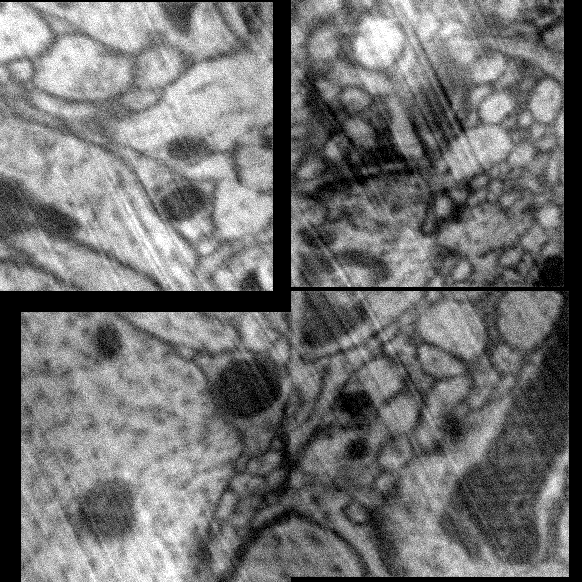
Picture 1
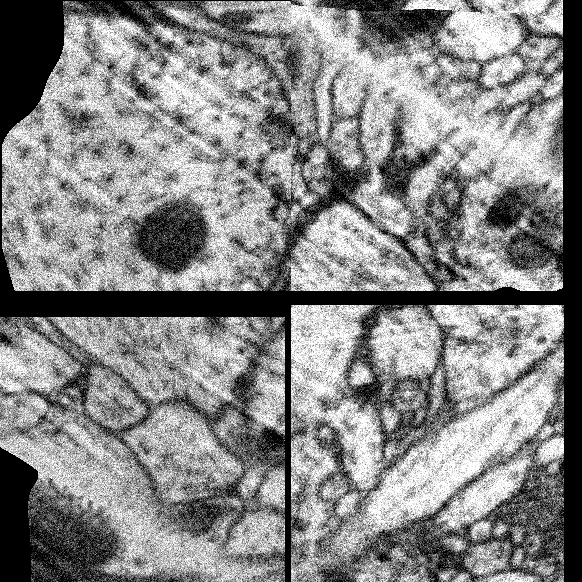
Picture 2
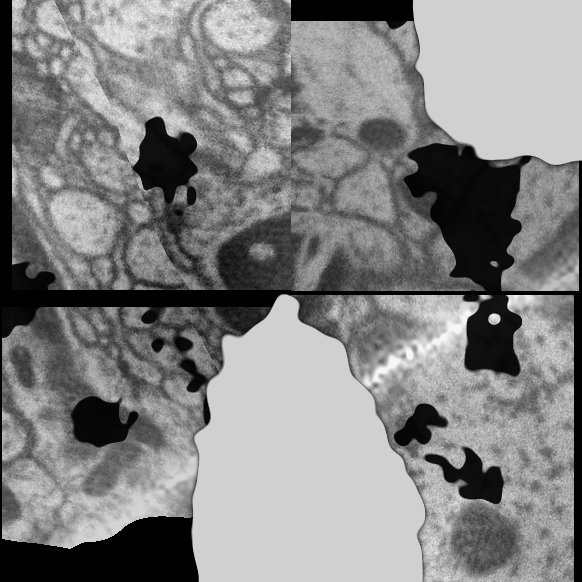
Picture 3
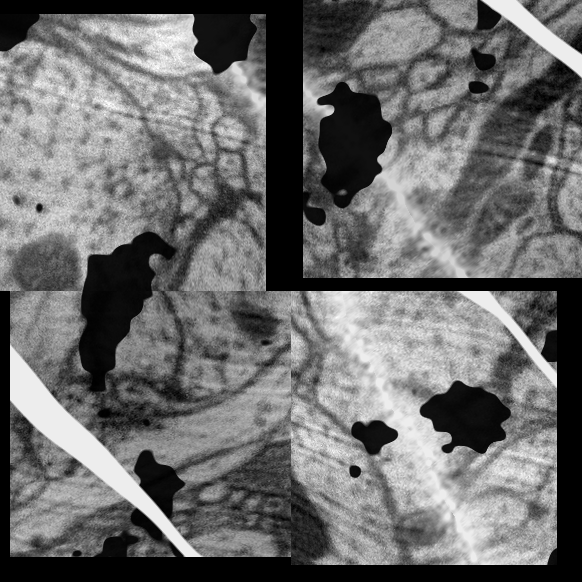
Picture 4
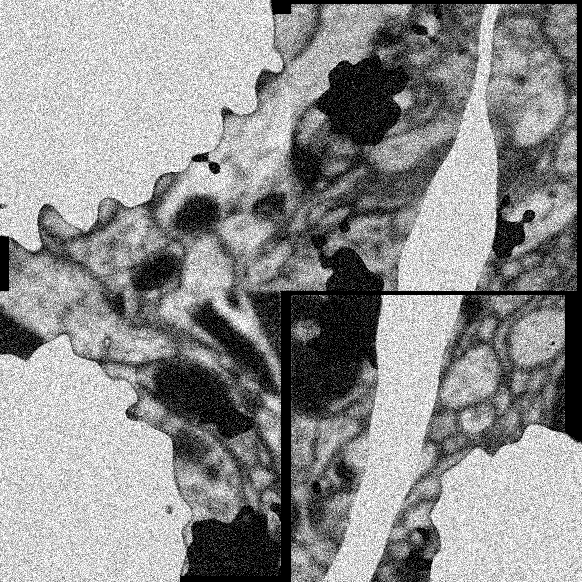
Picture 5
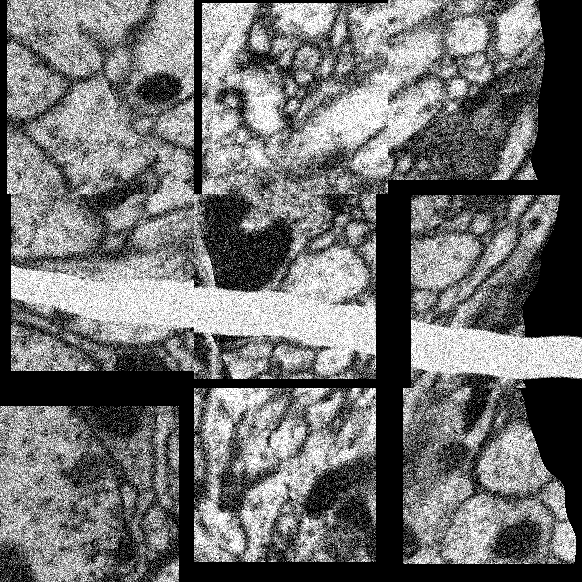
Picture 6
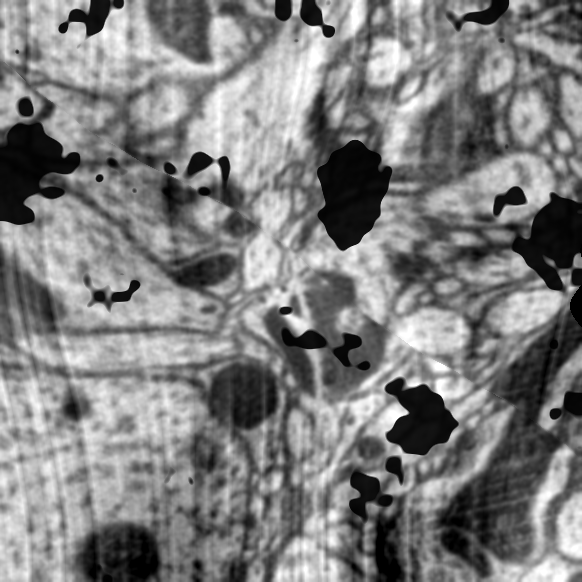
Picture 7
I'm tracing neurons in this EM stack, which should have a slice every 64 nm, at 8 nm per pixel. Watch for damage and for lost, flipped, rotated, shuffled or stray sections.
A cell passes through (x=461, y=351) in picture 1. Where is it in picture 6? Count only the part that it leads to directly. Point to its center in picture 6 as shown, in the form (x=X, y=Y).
(x=322, y=280)

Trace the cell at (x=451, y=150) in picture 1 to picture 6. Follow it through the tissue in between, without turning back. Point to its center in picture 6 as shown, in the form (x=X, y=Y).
(x=395, y=124)

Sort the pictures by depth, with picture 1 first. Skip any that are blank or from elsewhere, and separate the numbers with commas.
1, 7, 5, 3, 6, 2, 4

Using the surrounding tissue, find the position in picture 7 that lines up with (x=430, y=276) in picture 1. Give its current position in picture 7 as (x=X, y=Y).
(x=399, y=287)

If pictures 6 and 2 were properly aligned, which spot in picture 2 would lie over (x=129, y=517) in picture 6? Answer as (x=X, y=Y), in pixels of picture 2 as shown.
(x=293, y=167)

